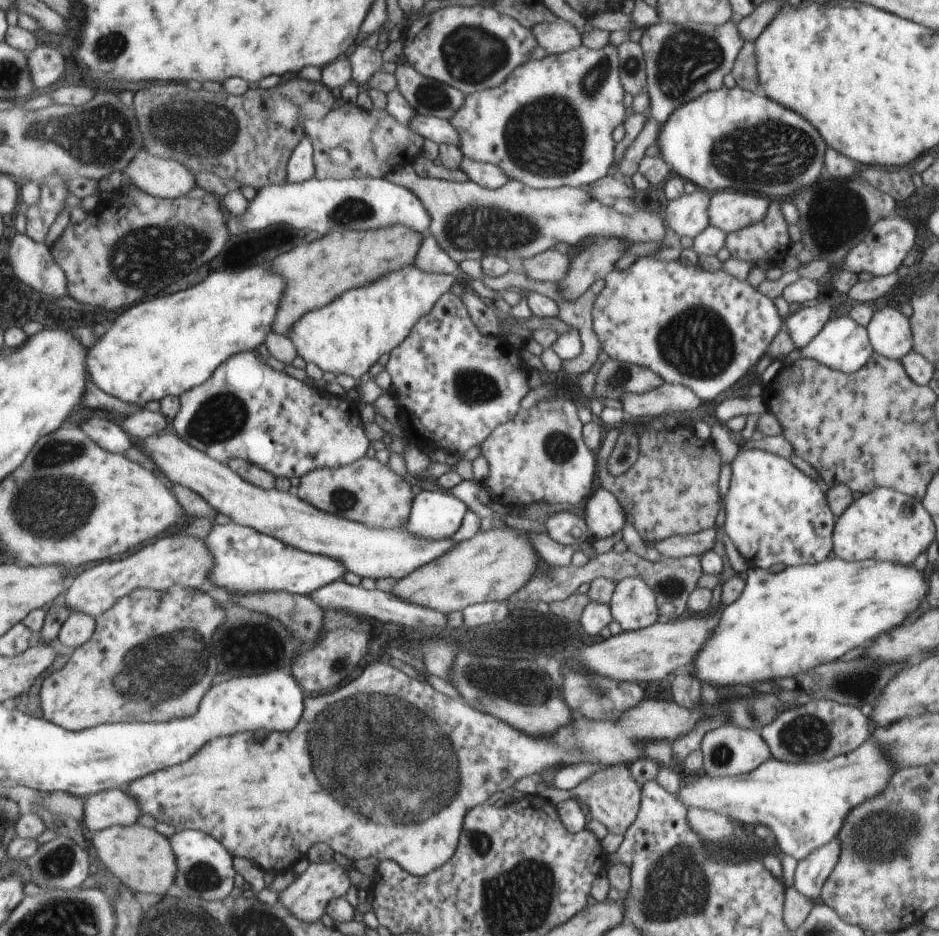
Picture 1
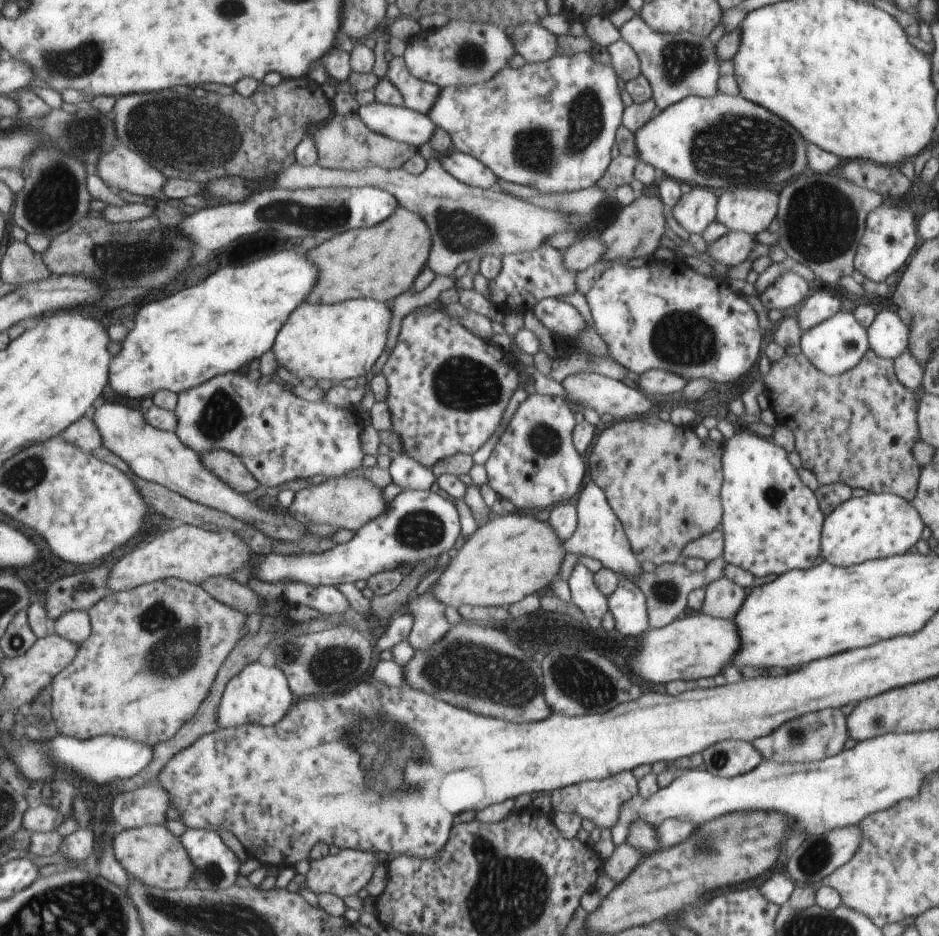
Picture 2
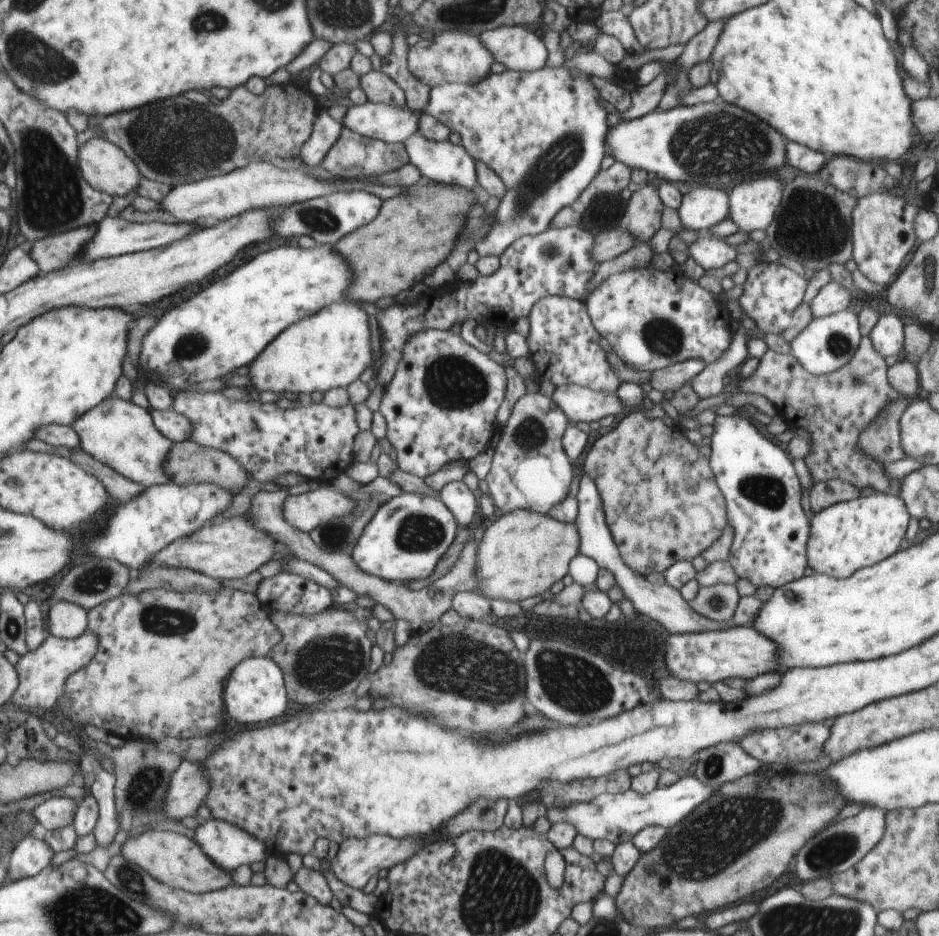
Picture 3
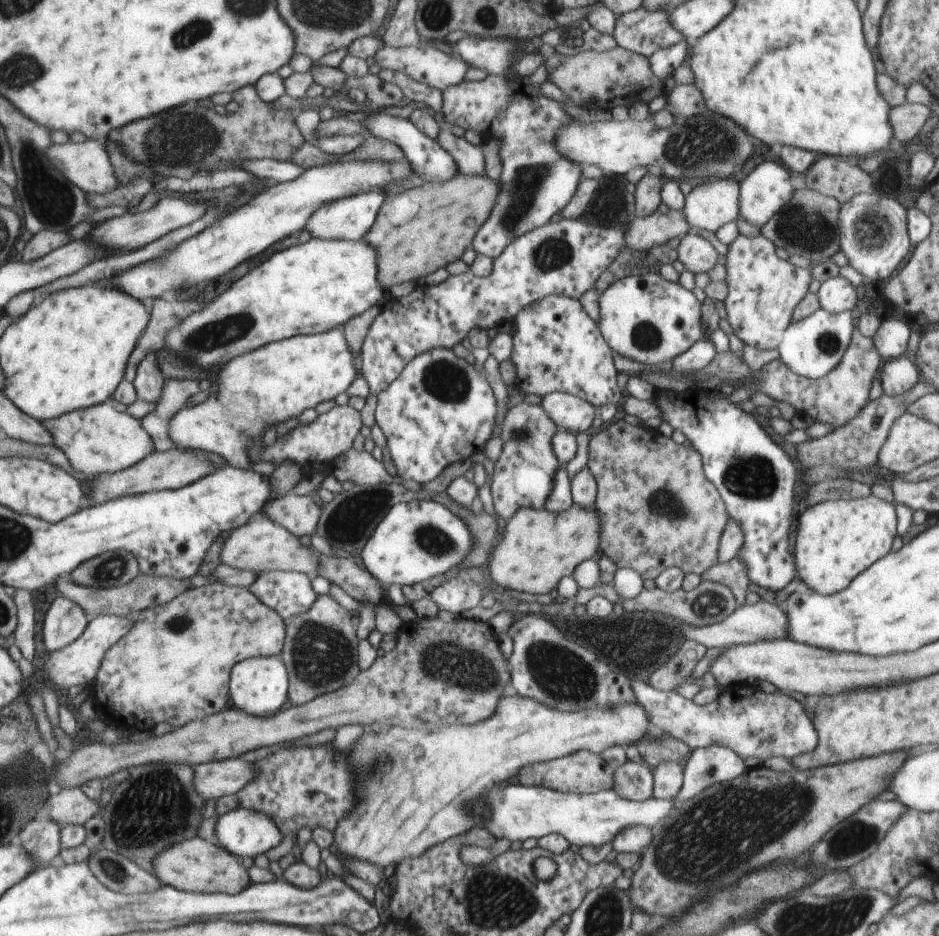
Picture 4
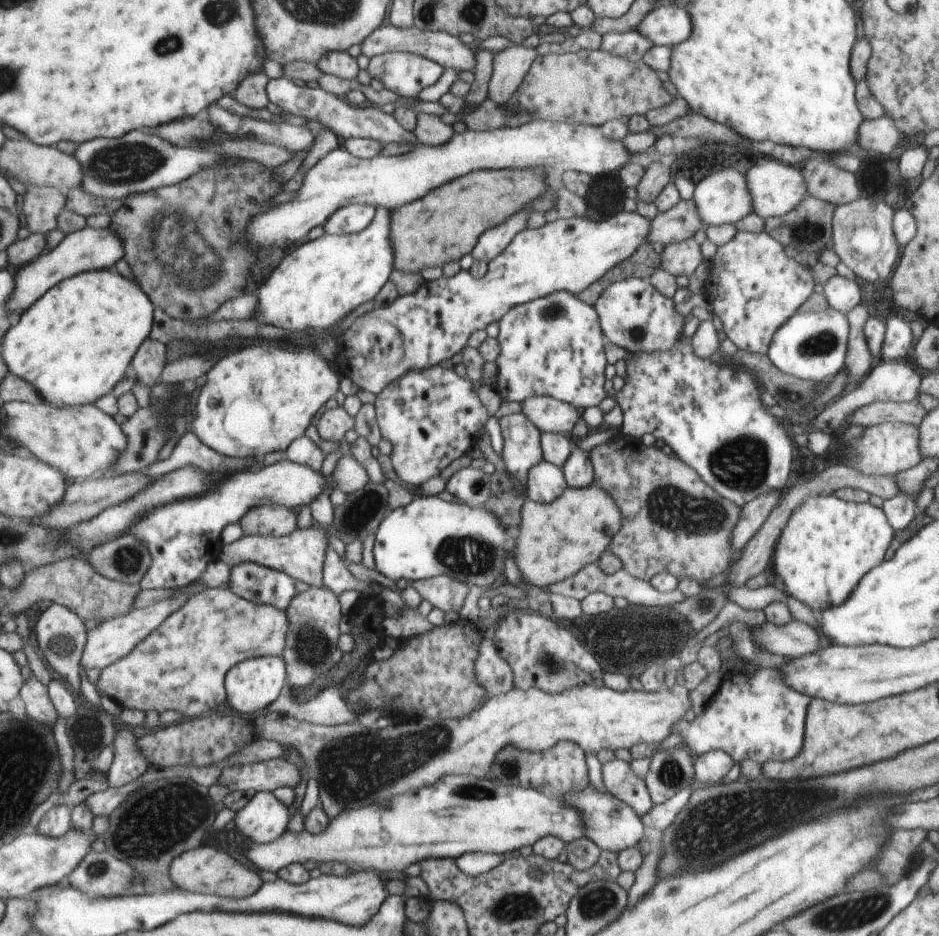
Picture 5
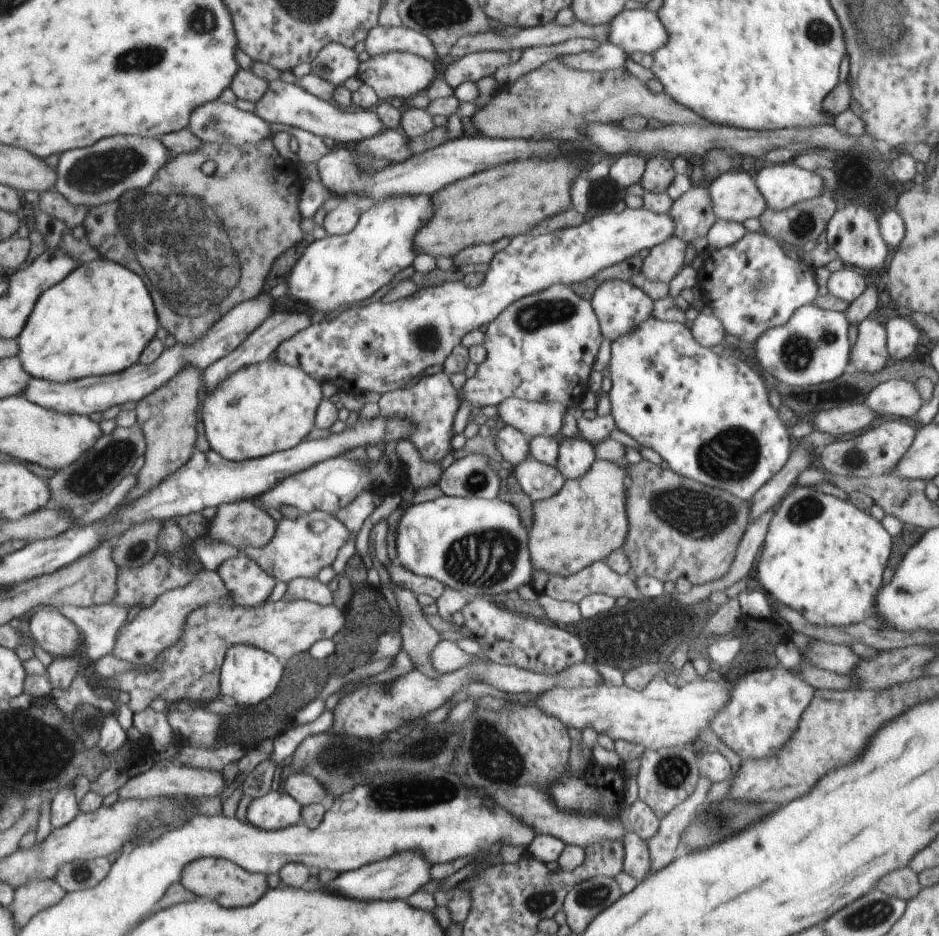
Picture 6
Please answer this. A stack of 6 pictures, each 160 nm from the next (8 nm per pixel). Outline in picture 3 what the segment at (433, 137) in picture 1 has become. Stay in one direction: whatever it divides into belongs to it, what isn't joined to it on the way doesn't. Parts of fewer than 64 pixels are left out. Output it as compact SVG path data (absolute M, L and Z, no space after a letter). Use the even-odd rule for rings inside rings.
M367 102L348 108L341 125L360 136L388 143L404 143L412 134L419 132L421 112L407 107Z

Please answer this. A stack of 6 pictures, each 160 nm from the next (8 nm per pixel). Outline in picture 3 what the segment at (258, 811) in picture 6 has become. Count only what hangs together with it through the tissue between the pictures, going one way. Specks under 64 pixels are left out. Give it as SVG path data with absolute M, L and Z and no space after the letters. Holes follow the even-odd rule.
M210 818L196 828L194 842L210 858L210 862L232 874L242 865L265 861L269 856L264 842L250 836L230 822Z

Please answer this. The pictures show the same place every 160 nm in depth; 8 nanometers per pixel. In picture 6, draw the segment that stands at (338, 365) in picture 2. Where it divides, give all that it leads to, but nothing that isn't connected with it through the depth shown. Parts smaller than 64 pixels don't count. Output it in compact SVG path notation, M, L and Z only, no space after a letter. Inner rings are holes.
M274 359L237 370L221 381L204 400L202 426L210 448L226 460L245 461L295 447L315 426L315 414L324 398L321 385L300 367L277 363Z

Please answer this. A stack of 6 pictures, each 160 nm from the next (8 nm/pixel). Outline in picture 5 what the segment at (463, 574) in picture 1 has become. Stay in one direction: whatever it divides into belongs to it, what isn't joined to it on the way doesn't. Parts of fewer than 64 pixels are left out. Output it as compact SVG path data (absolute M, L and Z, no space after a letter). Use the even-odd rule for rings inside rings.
M596 483L584 488L566 487L552 502L525 499L515 548L515 563L526 582L540 591L565 578L574 576L587 564L598 562L620 530L622 513L616 501Z

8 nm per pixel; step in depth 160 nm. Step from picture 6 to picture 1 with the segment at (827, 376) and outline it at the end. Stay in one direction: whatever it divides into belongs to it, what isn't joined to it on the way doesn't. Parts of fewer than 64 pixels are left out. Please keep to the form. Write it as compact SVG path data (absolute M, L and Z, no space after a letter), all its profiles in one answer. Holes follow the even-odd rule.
M847 315L838 318L832 317L804 348L796 348L788 358L785 358L783 363L788 366L793 364L796 359L816 359L832 370L852 374L852 372L856 372L866 366L873 352L867 327L860 326L852 317Z

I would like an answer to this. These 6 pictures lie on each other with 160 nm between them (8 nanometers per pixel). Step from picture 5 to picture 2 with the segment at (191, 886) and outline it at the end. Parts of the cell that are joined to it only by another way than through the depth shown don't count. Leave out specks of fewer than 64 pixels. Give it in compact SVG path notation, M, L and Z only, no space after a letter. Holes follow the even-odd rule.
M144 825L135 829L119 829L112 838L116 860L137 881L168 891L184 889L195 877L195 866L175 836L165 825Z

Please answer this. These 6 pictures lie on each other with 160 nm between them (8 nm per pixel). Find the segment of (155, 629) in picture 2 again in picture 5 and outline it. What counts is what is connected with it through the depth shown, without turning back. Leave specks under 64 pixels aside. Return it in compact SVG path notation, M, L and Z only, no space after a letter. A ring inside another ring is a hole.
M206 588L190 597L177 611L174 611L156 630L140 641L123 659L101 670L95 688L100 695L116 700L124 700L126 707L136 710L177 710L187 716L212 710L227 699L225 689L226 673L239 662L249 658L281 657L287 639L289 620L285 610L269 604L247 601L228 588Z

